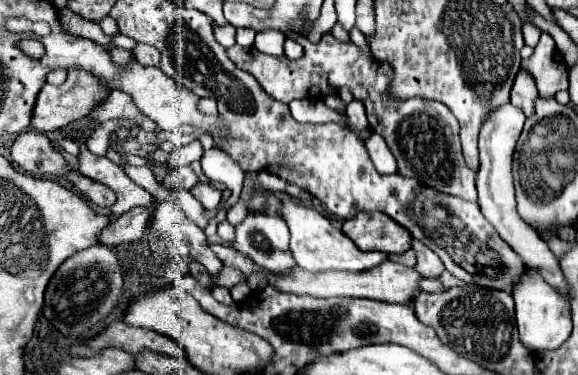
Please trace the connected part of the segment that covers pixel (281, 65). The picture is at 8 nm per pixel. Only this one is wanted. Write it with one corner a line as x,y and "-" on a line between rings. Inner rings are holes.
286,33
286,37
294,39
304,47
304,55
298,61
264,55
256,47
240,45
232,45
228,49
228,57
240,69
252,73
262,85
262,89
282,103
290,103
294,99
316,101
326,95
338,95
342,87
348,87
354,99
366,107
370,129
386,139
392,155
398,161
398,173
402,177
416,177
430,189
466,201
476,201
476,171
468,169
462,157
458,121
444,103
430,99
426,101
422,97
414,97
408,101
388,99
388,83
392,77
390,67
380,65
378,61
362,53
352,41
340,43
330,33
324,33
318,45
312,45
304,35
298,33
-
326,63
330,63
330,71
324,67

